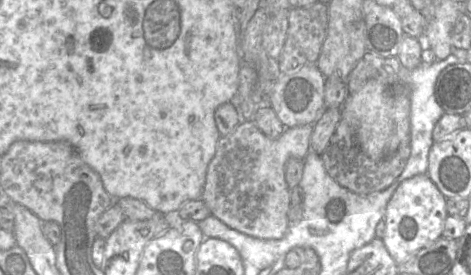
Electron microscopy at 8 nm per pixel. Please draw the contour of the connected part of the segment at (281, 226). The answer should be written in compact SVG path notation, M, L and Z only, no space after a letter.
M249 120L239 123L230 135L221 136L207 169L202 194L210 214L246 235L264 240L282 239L289 227L291 206L284 167L289 158L305 158L312 131L313 124L287 127L277 139L270 139Z

